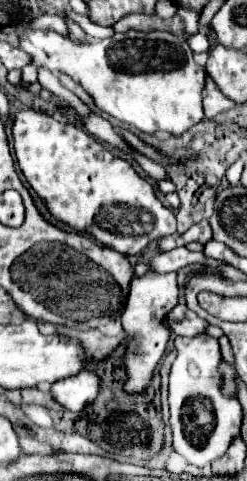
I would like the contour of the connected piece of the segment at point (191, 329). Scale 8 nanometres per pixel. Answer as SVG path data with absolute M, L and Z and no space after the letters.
M178 304L170 316L168 316L168 326L170 330L176 334L176 336L200 336L206 332L208 328L208 322L202 320L198 314L194 314L192 310L186 308L186 304Z

